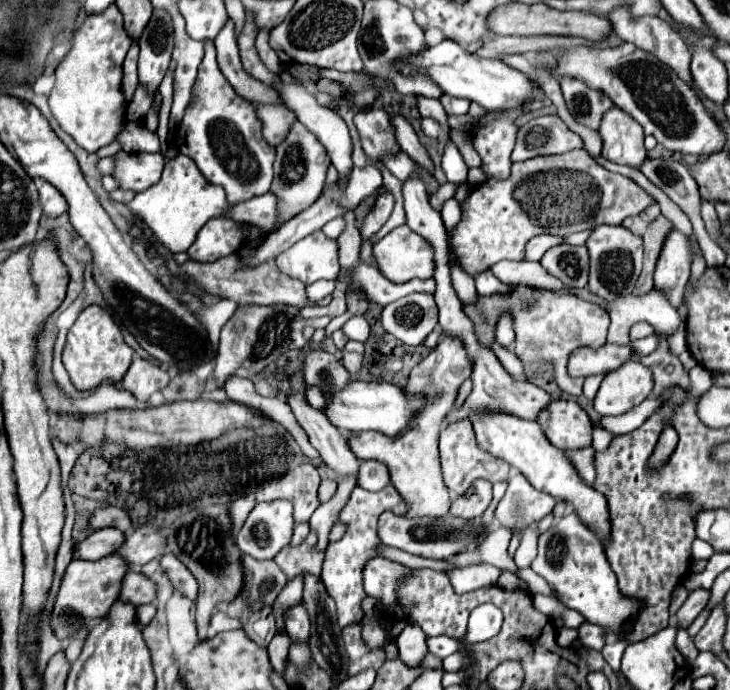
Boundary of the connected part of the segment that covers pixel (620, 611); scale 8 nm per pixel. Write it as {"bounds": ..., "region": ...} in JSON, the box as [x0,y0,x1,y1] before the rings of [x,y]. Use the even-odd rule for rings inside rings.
{"bounds":[532,513,634,631],"region":[[[576,513],[562,517],[538,537],[538,557],[534,559],[532,569],[546,579],[566,607],[576,609],[586,621],[596,623],[606,631],[618,631],[618,627],[634,619],[634,599],[622,599],[622,595],[618,595],[616,575],[606,559],[602,543]]]}

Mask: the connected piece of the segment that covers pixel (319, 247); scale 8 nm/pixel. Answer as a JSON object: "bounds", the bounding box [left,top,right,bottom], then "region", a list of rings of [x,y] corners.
{"bounds":[276,231,340,285],"region":[[[314,231],[278,255],[276,265],[280,271],[304,281],[306,285],[318,279],[336,279],[340,273],[338,243],[328,239],[322,231]]]}

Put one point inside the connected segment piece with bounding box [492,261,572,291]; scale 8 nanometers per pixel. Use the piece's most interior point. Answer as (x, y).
(526, 272)

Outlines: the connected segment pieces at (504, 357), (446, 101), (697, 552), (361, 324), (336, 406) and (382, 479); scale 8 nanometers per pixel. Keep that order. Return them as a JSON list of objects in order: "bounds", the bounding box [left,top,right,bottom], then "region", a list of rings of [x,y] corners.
[{"bounds":[492,343,524,377],"region":[[[498,343],[492,345],[492,351],[494,351],[494,355],[500,359],[500,363],[504,365],[504,369],[506,369],[510,375],[514,375],[514,377],[524,375],[522,361],[520,361],[512,351],[508,351],[508,349],[504,349],[504,347],[498,347]]]},{"bounds":[440,95,470,115],"region":[[[442,95],[440,103],[444,105],[444,111],[448,115],[464,115],[464,113],[468,113],[468,107],[470,107],[468,99],[458,99],[458,97],[450,97],[450,95]]]},{"bounds":[692,539,714,559],"region":[[[696,539],[692,545],[692,555],[694,555],[694,559],[710,559],[714,555],[714,551],[710,551],[710,545],[702,543],[702,539]]]},{"bounds":[342,317,370,343],"region":[[[354,317],[342,327],[342,331],[346,333],[348,339],[364,343],[368,339],[368,335],[370,335],[370,325],[368,325],[368,321],[364,317]]]},{"bounds":[304,379,424,435],"region":[[[350,379],[350,383],[336,395],[326,395],[320,387],[310,387],[306,383],[304,399],[318,411],[326,409],[326,417],[340,431],[380,431],[386,435],[398,435],[404,431],[410,417],[416,415],[424,403],[418,397],[408,399],[404,391],[392,383],[362,383],[358,379]]]},{"bounds":[358,461,390,491],"region":[[[364,461],[358,471],[358,485],[366,491],[380,491],[390,483],[388,467],[380,461]]]}]

